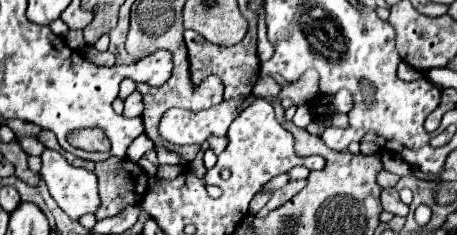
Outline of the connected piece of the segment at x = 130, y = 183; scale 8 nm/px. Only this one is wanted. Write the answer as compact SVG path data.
M64 152L72 166L92 170L98 176L99 191L103 191L103 219L116 216L126 206L140 204L148 190L146 172L128 158L110 158L106 162L88 162Z

